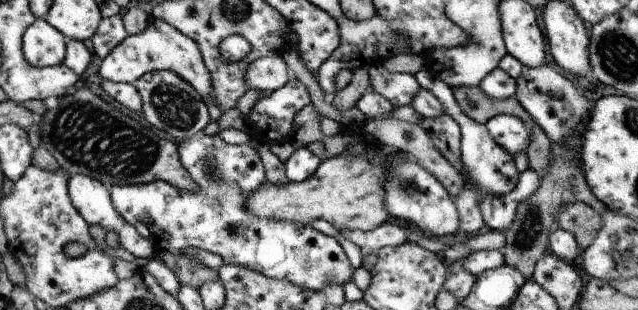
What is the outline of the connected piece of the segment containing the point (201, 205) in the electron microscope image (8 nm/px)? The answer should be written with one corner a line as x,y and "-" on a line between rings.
204,131
184,140
178,147
183,168
187,169
189,176
199,186
197,192
179,190
163,180
129,186
117,184
110,189
114,207
129,224
134,225
147,240
153,242
157,251
179,253
185,248
203,249
218,254
227,264
244,266
267,278
287,280
293,286
301,286
313,292
323,290
327,284
337,284
343,288
344,284
353,280
351,276
355,269
351,266
341,244
334,237
321,233
310,224
259,218
245,210
243,197
259,190
267,182
259,153
250,145
232,145
224,141
217,131

